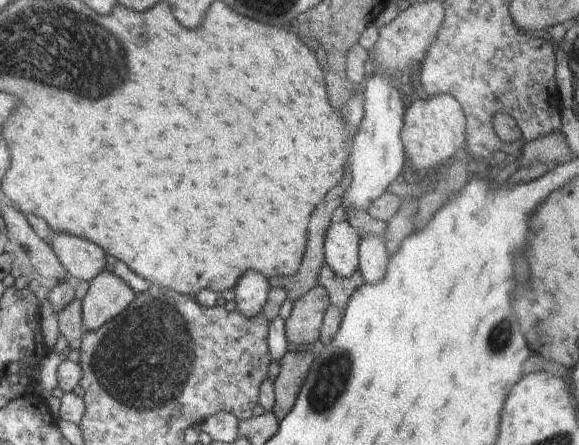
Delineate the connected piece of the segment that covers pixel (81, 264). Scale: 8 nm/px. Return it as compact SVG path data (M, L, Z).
M51 234L48 240L66 273L89 283L110 260L107 253L94 242L70 234Z

